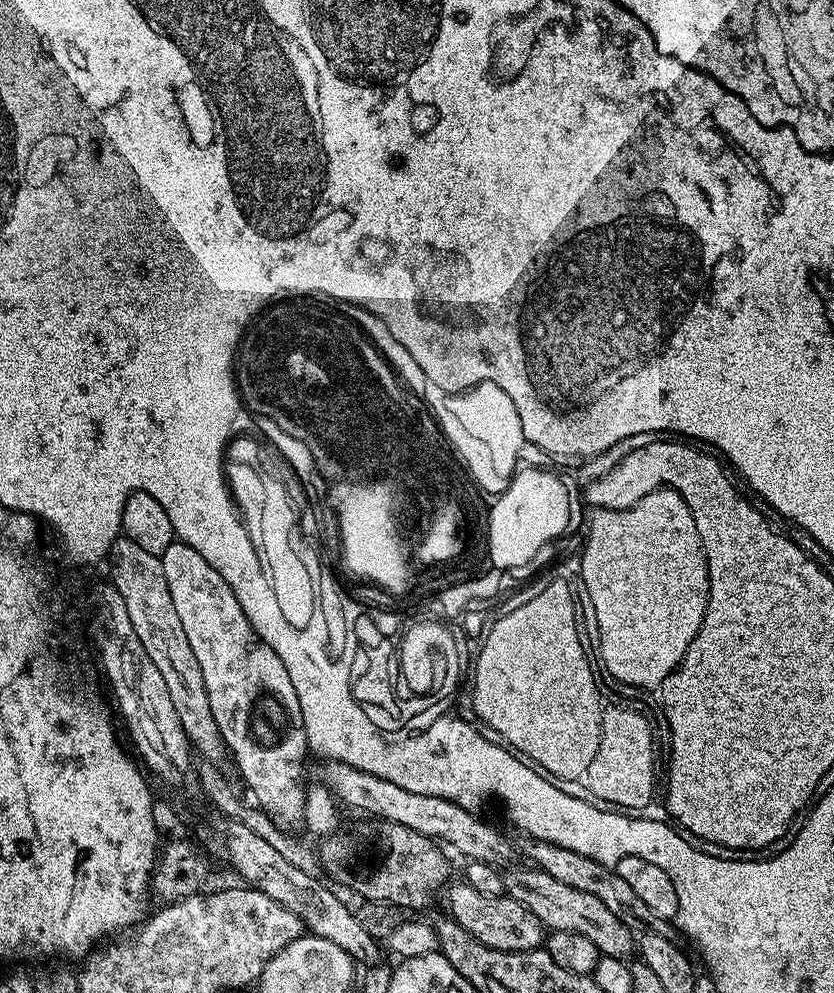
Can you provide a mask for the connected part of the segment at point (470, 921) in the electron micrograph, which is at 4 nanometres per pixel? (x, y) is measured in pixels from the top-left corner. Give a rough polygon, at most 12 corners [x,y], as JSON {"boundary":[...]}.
{"boundary":[[447,885],[447,915],[480,944],[530,952],[546,929],[514,897]]}

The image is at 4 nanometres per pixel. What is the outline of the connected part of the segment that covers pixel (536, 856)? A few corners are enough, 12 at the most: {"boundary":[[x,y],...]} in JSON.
{"boundary":[[528,838],[535,867],[602,898],[620,920],[653,919],[626,878],[596,858]]}

